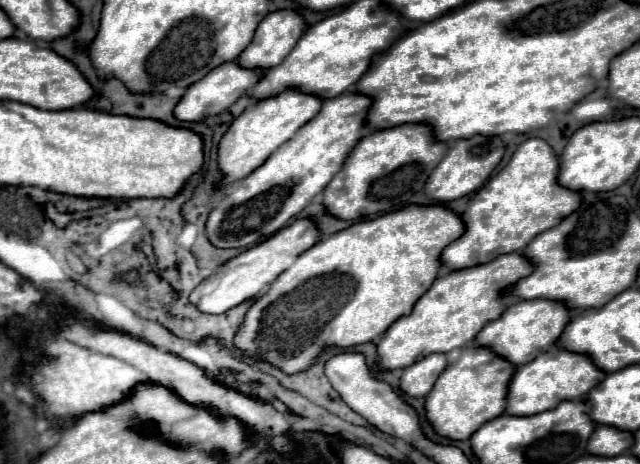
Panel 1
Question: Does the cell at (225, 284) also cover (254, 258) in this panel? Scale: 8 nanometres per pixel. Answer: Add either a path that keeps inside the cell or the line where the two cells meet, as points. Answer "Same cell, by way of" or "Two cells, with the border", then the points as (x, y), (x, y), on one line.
Same cell, by way of (235, 263)

